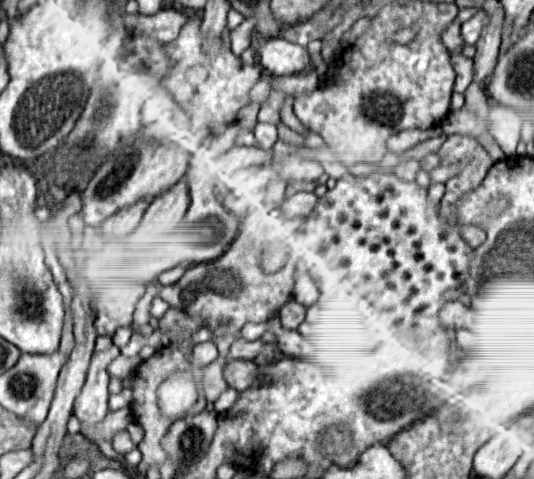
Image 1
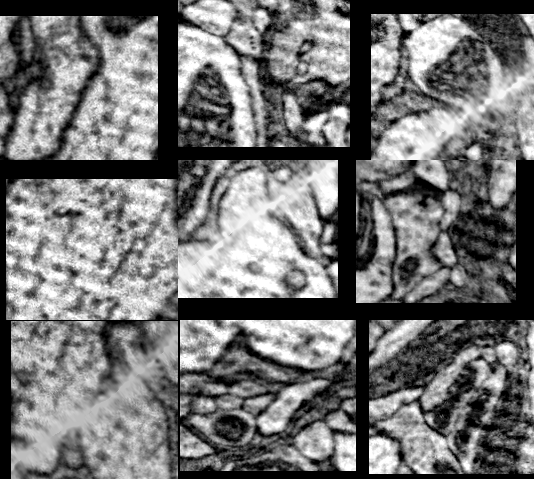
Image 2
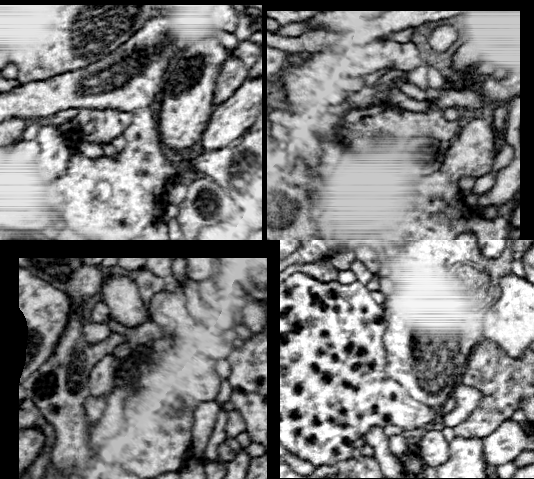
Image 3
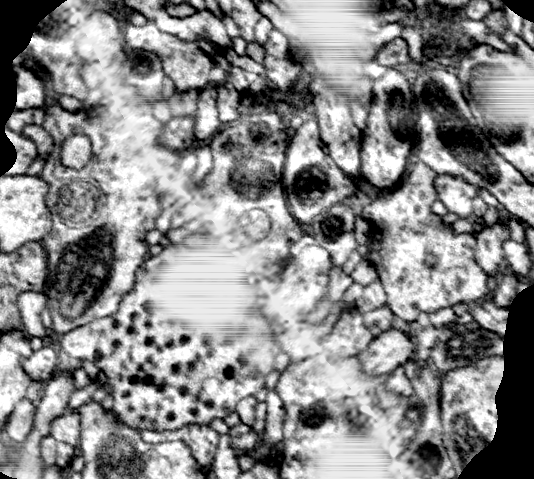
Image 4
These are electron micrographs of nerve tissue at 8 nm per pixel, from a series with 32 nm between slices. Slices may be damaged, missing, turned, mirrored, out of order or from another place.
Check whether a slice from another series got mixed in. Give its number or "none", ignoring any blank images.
2

